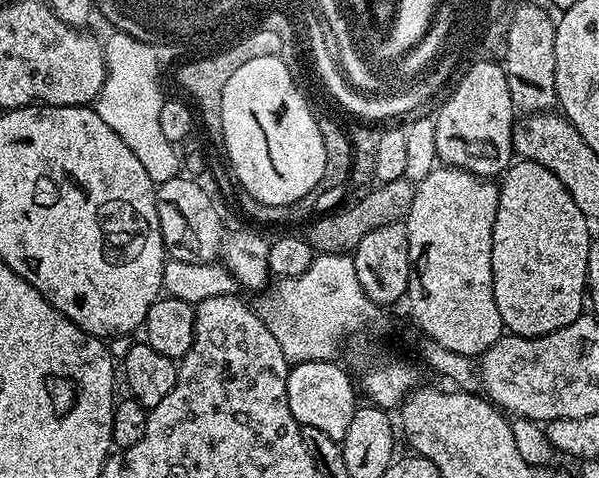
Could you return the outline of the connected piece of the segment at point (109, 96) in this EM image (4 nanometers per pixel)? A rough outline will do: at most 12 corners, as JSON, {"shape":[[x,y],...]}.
{"shape":[[104,37],[95,111],[154,185],[182,171],[159,130],[161,76],[149,44]]}

